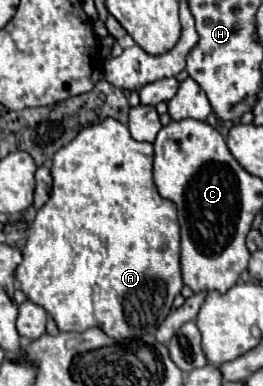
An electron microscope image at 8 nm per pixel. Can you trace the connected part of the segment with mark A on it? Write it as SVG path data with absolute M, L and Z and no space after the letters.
M105 118L103 122L91 124L83 128L67 146L59 148L53 156L53 190L49 200L43 204L43 208L37 210L35 220L29 226L27 244L21 250L23 262L17 268L17 280L21 282L21 290L29 296L31 302L43 306L53 320L57 322L59 330L63 332L85 332L87 328L101 328L111 338L133 338L141 334L155 334L163 318L167 318L175 296L183 288L181 280L181 268L179 268L179 222L177 222L177 208L171 200L161 198L153 184L153 144L151 142L137 142L131 138L125 124L121 124L115 118Z

